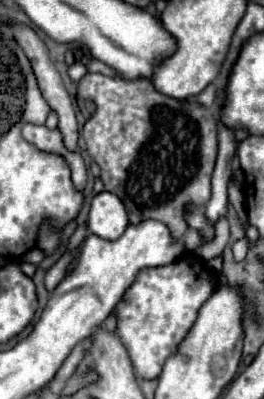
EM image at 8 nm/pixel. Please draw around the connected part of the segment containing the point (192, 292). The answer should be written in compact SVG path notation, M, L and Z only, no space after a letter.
M186 256L168 266L144 268L136 274L132 286L124 292L114 308L118 320L118 334L128 348L134 374L138 380L154 380L162 372L170 354L178 352L178 344L194 326L198 310L216 290L216 274L208 262Z

